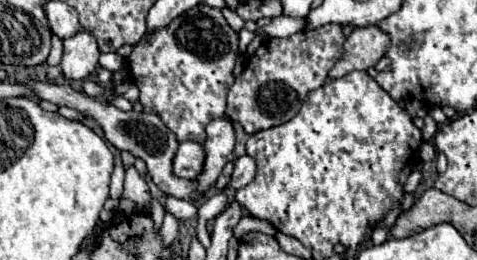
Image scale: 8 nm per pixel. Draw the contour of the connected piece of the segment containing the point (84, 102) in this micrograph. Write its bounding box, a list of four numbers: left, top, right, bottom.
[21,81,205,207]

